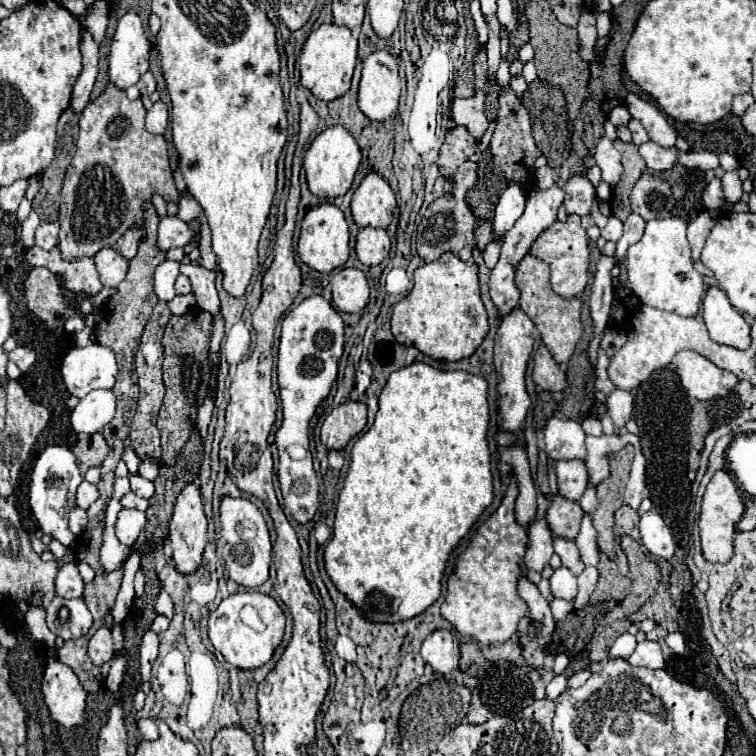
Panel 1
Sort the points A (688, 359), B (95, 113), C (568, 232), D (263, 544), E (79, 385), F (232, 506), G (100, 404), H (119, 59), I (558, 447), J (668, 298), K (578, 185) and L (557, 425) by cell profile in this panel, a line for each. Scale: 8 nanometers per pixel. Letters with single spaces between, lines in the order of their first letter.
A
B
C
D F
E
G
H
I L
J
K

